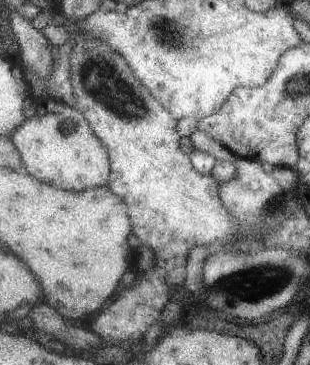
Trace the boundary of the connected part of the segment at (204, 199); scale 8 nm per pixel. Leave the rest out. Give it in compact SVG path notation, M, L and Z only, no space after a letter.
M101 40L79 41L71 53L70 79L73 87L73 97L77 101L77 109L88 119L92 130L108 148L112 160L112 175L109 181L111 191L121 199L125 199L129 207L129 215L133 215L132 231L134 240L140 240L142 245L152 247L155 251L155 268L164 276L153 275L149 270L133 289L123 289L121 299L119 295L113 299L111 307L107 307L93 323L93 331L99 333L107 343L113 345L127 345L145 335L147 329L159 321L163 309L171 301L173 290L179 288L186 281L186 267L190 251L195 246L213 246L218 248L227 244L234 235L236 221L232 211L225 205L219 194L218 183L213 176L201 175L194 167L191 155L181 149L179 137L179 123L155 97L149 89L133 75L127 67L125 59L119 57L108 44Z

